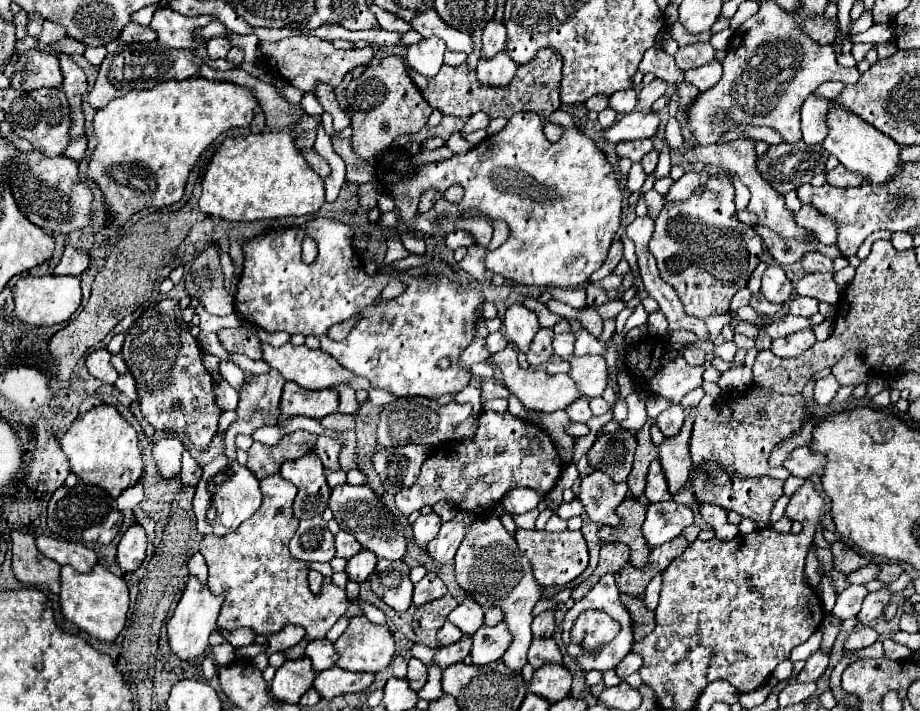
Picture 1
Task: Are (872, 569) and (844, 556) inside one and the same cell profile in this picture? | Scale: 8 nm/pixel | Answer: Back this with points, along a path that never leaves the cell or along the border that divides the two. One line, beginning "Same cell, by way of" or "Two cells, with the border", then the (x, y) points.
Two cells, with the border (846, 574), (853, 573), (854, 571), (857, 571), (862, 567), (866, 567), (866, 565), (869, 565), (871, 563)

